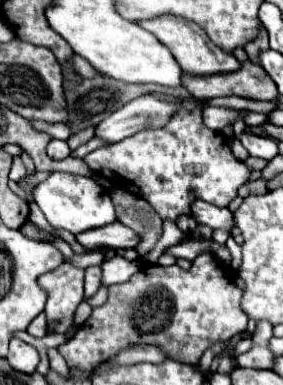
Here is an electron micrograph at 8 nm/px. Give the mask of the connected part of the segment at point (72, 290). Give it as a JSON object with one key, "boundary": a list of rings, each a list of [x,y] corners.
{"boundary":[[[64,260],[56,270],[42,274],[38,284],[48,294],[44,308],[48,334],[68,332],[74,324],[74,312],[84,296],[84,270],[70,260]]]}

